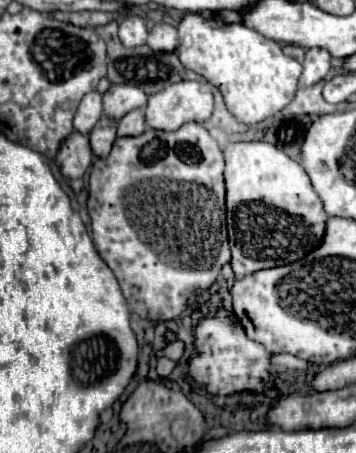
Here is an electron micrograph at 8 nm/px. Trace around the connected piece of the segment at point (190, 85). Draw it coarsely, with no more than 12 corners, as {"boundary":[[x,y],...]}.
{"boundary":[[180,80],[148,96],[146,126],[178,130],[214,106],[200,82]]}

